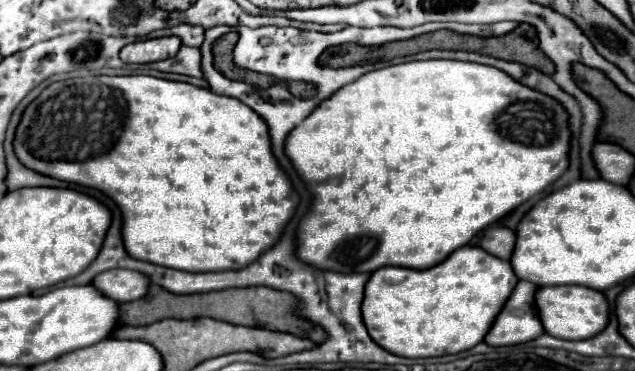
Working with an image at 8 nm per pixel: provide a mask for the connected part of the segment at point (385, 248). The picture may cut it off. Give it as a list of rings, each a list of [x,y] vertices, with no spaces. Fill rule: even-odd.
[[[432,59],[432,61],[410,61],[400,65],[390,65],[384,69],[370,71],[356,79],[354,83],[338,89],[332,99],[326,99],[312,115],[308,115],[286,139],[286,155],[294,163],[300,177],[308,183],[308,189],[314,195],[314,207],[302,217],[298,227],[298,257],[318,269],[332,271],[358,271],[372,273],[386,265],[426,269],[444,261],[456,249],[468,245],[468,241],[496,223],[498,219],[512,213],[516,207],[528,199],[540,197],[554,181],[558,181],[570,167],[570,125],[568,113],[558,105],[554,97],[536,93],[526,85],[516,83],[508,73],[480,63],[470,61],[450,61],[450,59]]]

